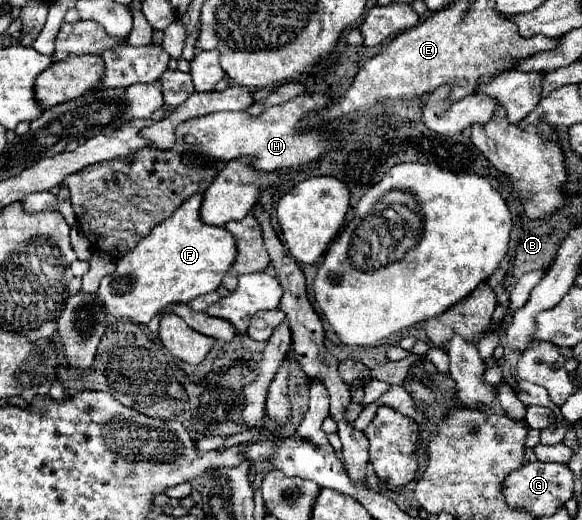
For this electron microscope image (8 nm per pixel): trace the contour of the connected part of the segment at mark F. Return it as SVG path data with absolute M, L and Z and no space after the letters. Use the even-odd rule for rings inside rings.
M201 193L187 199L133 251L125 253L125 257L117 263L117 269L101 281L97 299L115 319L147 325L165 307L189 303L191 299L211 293L221 285L223 275L235 261L235 239L223 227L201 223L201 201Z

